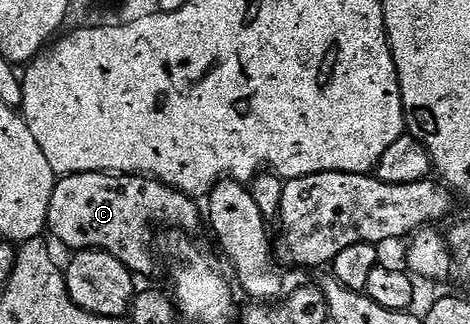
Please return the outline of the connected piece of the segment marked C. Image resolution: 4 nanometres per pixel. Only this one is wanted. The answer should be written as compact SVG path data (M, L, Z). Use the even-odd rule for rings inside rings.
M78 172L55 181L53 198L49 198L47 232L55 235L70 250L92 248L98 252L113 254L136 277L147 276L155 268L155 252L151 249L151 231L159 228L184 228L184 233L201 224L201 208L196 197L187 196L181 190L156 180L154 176L116 174L114 172Z

